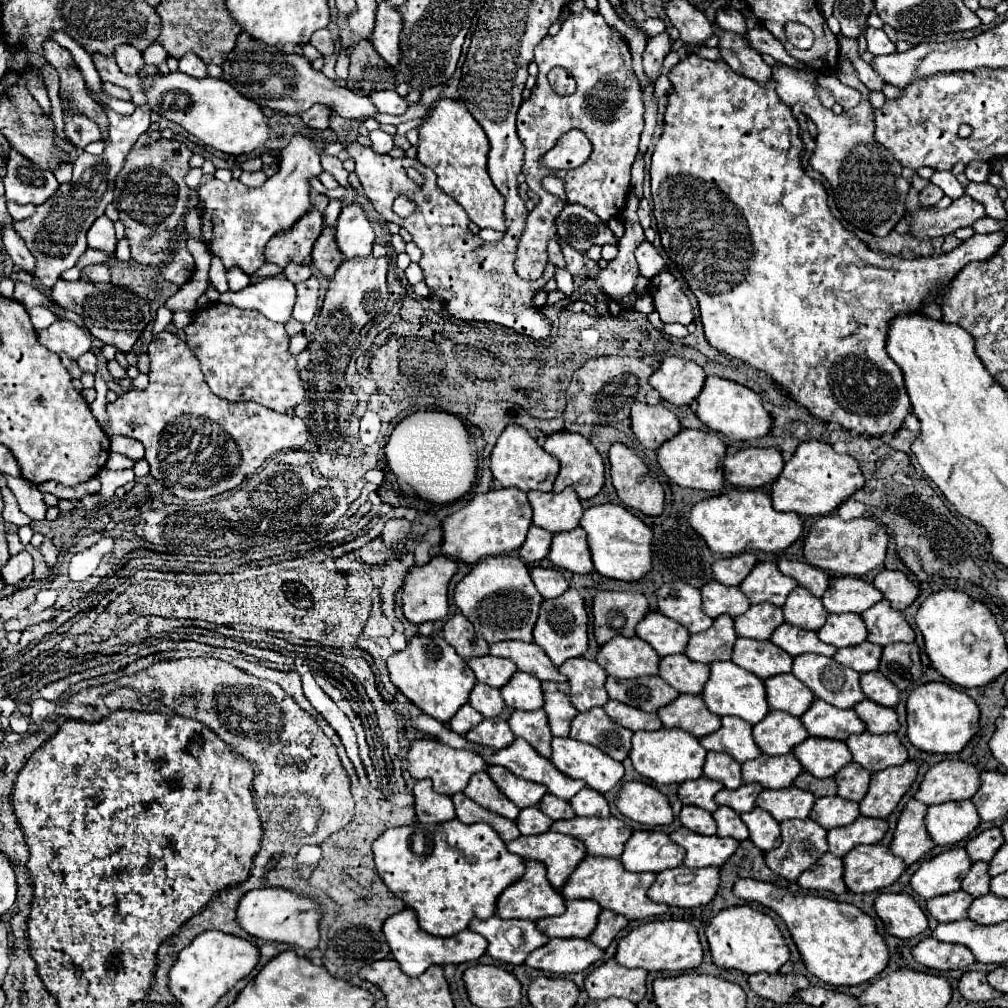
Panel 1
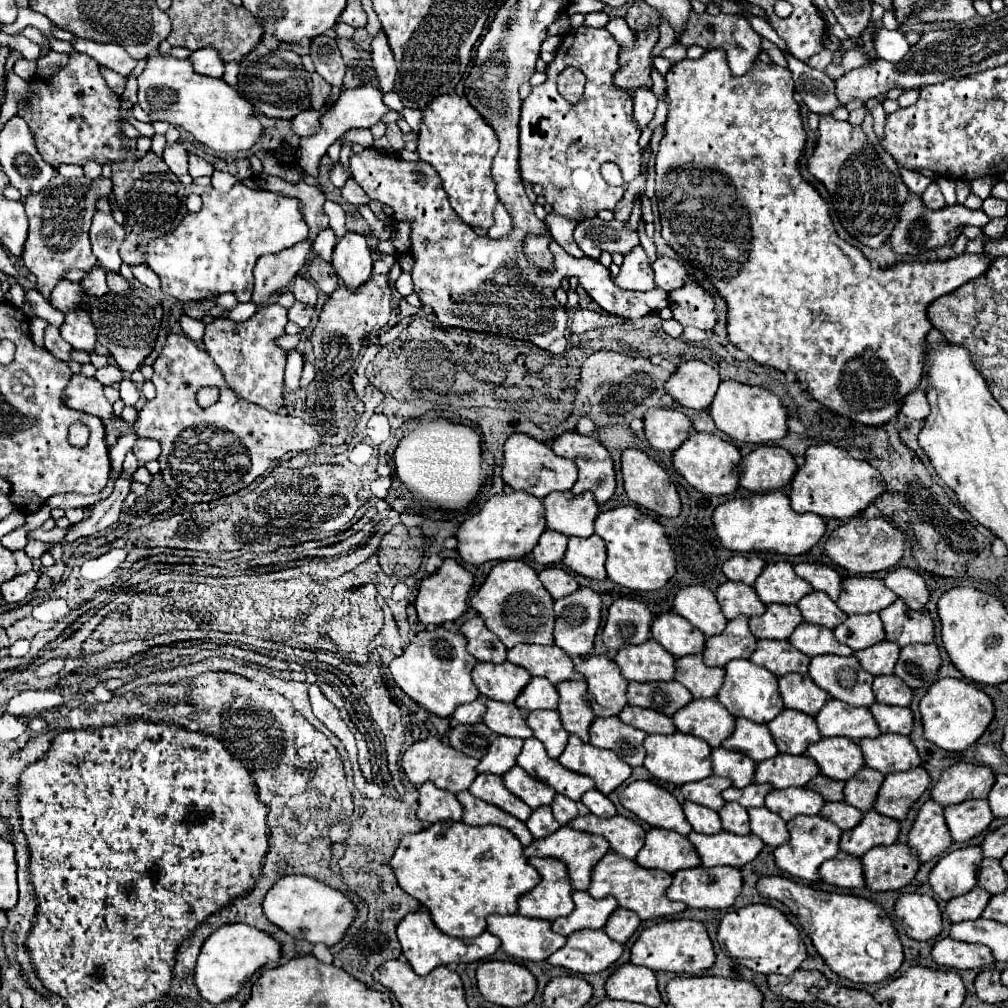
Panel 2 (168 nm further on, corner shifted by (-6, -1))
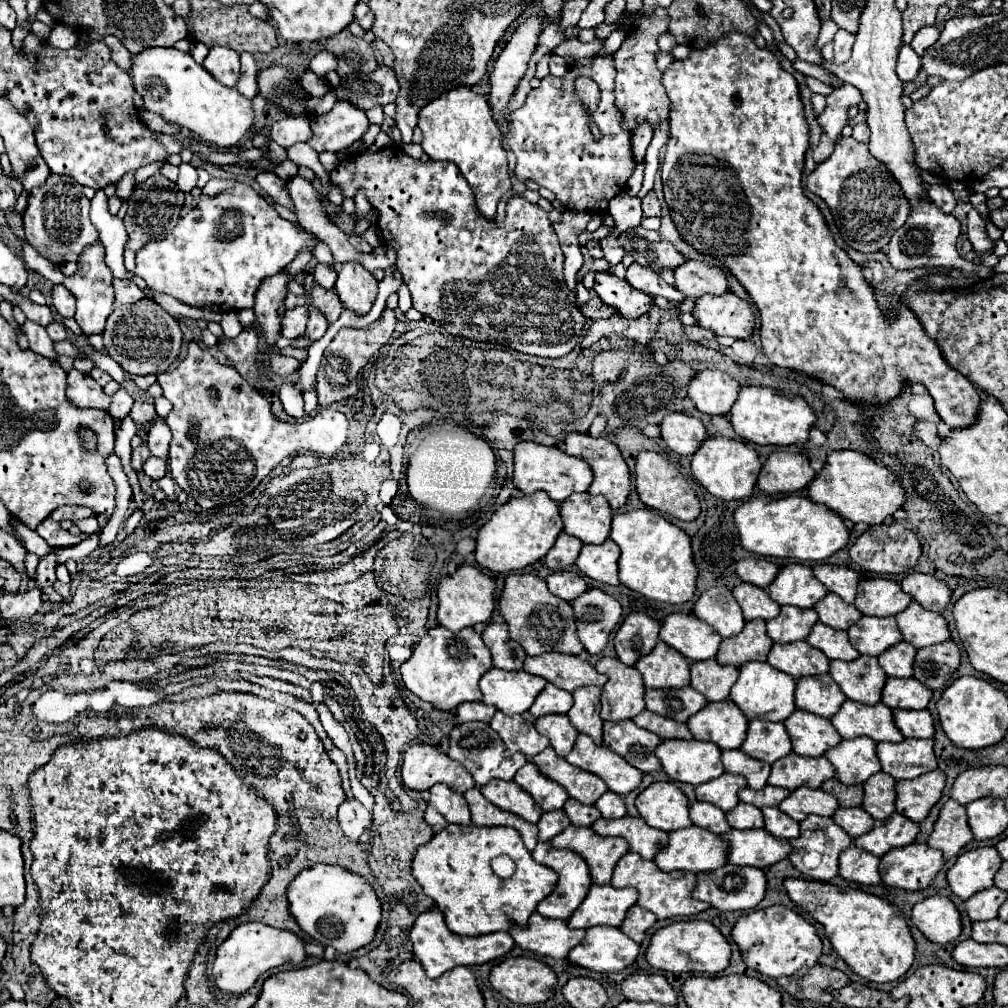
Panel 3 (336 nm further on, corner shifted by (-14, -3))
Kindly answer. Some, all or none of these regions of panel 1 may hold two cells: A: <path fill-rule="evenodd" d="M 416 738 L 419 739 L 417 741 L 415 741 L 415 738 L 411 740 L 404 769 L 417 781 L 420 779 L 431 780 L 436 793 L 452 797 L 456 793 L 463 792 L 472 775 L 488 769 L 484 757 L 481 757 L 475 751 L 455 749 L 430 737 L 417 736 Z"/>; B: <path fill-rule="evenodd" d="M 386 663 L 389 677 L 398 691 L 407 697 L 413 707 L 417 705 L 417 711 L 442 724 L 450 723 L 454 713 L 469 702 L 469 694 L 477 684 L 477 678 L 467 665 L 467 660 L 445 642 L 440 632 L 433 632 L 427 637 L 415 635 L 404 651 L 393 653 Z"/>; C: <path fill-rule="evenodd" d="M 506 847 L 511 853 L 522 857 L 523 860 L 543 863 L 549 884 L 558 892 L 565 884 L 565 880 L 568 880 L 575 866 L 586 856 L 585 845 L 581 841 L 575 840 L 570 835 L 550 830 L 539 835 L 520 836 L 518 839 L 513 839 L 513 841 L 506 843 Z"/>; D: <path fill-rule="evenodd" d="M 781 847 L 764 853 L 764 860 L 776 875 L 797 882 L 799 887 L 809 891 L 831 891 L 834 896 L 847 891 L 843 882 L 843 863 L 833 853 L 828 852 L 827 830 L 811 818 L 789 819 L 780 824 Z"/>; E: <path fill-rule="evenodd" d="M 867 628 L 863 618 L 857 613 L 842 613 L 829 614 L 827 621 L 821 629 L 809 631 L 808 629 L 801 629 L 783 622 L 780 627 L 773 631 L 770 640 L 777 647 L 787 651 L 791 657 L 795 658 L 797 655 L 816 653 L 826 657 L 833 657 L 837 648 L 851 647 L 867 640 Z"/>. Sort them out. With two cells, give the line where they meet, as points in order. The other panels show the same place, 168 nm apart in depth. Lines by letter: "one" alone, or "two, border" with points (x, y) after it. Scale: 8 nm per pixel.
A: one
B: one
C: one
D: two, border (827, 852), (811, 864), (796, 879), (797, 881)
E: two, border (816, 631), (820, 640), (832, 644), (836, 648)

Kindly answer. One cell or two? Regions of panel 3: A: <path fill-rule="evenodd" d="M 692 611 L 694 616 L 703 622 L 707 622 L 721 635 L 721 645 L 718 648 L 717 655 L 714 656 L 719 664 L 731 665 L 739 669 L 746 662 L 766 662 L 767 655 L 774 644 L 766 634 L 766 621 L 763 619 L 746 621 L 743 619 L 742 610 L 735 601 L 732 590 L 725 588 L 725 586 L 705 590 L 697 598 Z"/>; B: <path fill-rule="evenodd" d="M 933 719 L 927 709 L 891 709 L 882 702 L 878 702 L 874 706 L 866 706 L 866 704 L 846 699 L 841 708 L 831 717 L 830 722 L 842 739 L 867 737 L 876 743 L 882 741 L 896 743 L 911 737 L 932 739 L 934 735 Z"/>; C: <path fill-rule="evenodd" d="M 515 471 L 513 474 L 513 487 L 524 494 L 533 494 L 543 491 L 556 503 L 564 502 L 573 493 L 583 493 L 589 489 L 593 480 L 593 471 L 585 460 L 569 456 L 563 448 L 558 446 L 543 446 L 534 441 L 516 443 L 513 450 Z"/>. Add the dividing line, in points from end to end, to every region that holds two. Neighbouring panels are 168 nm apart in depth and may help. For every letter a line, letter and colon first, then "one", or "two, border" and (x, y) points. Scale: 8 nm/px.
A: two, border (746, 621), (735, 635), (722, 639)
B: two, border (892, 709), (894, 726), (904, 737)
C: one

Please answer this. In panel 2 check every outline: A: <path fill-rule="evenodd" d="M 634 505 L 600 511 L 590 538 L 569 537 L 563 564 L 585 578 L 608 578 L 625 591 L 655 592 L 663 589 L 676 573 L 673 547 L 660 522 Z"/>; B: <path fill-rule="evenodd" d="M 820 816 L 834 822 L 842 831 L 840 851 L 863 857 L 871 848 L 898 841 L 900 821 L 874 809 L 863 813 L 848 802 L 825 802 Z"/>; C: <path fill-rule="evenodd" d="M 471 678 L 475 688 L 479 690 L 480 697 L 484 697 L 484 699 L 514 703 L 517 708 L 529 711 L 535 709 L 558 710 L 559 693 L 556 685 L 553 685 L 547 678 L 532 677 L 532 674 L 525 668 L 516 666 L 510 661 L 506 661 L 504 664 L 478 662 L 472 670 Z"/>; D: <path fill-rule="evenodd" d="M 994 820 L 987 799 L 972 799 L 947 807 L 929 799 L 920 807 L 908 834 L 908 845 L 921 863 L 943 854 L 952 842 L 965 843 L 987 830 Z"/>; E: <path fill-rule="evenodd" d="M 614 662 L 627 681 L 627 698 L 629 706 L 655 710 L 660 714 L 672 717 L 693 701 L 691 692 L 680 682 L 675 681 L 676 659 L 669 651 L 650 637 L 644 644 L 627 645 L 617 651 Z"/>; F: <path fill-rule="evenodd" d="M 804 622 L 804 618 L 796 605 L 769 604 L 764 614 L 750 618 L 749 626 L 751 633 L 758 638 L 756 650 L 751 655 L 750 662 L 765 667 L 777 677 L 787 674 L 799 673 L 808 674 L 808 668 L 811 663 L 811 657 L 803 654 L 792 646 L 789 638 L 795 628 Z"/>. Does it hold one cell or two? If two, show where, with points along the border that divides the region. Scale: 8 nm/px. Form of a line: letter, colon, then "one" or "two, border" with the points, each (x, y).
A: two, border (593, 533), (605, 545), (606, 558), (604, 567), (607, 577)
B: two, border (864, 813), (857, 825), (842, 831)
C: two, border (532, 677), (514, 699), (514, 702)
D: two, border (945, 807), (943, 816), (950, 836), (954, 841)
E: two, border (674, 680), (651, 681), (629, 681)
F: two, border (758, 639), (773, 639), (788, 639)

